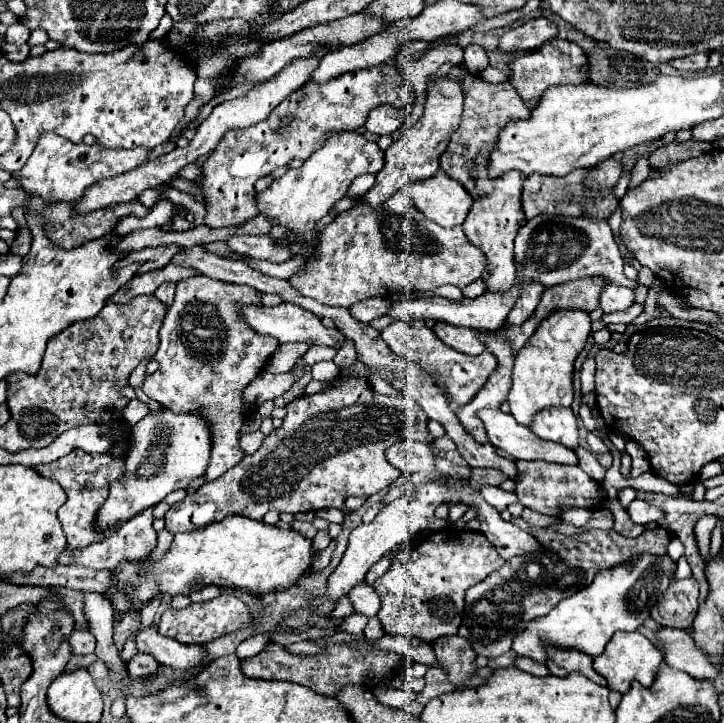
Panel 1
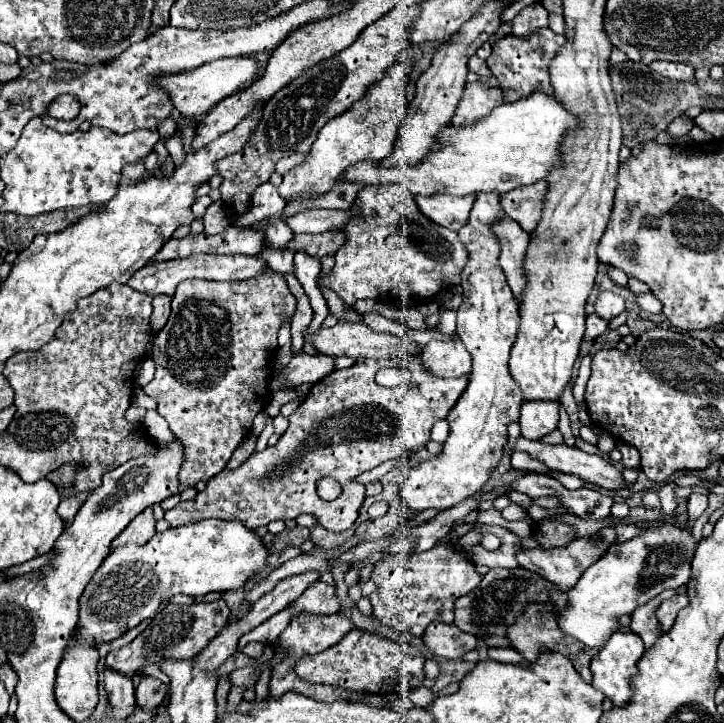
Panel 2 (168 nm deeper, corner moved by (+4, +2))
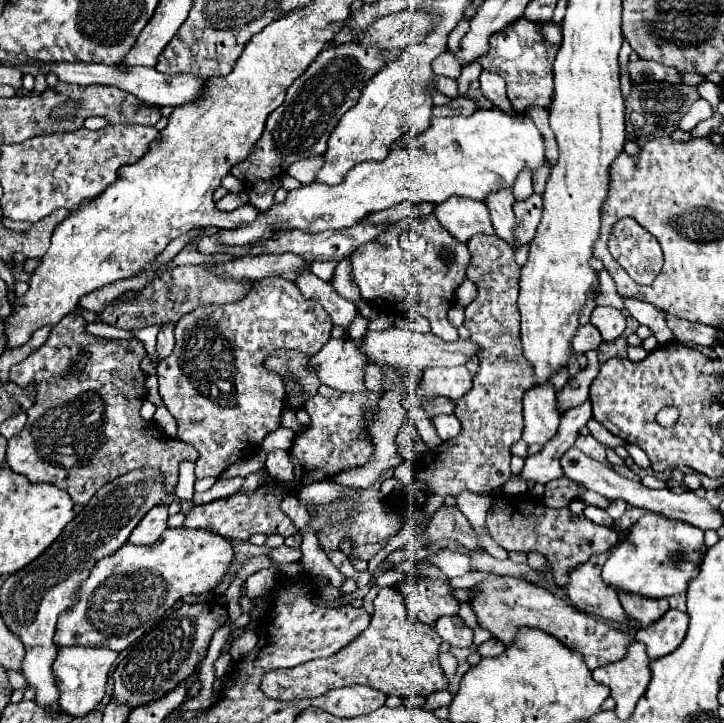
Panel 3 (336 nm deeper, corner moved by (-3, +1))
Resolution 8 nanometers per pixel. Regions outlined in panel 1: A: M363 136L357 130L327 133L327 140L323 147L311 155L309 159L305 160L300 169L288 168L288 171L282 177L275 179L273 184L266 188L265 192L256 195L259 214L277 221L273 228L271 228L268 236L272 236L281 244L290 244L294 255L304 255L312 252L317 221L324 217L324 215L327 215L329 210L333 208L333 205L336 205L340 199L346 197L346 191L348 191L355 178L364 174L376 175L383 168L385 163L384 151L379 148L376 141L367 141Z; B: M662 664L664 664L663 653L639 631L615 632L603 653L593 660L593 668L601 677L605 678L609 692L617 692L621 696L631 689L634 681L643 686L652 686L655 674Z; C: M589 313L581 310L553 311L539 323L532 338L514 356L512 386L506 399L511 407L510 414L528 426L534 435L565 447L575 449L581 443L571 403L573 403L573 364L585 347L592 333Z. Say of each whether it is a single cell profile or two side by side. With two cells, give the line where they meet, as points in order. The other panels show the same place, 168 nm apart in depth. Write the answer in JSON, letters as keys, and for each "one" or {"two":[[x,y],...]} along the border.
{"A":"one","B":"one","C":{"two":[[570,408],[549,407],[540,410],[532,418],[528,426]]}}

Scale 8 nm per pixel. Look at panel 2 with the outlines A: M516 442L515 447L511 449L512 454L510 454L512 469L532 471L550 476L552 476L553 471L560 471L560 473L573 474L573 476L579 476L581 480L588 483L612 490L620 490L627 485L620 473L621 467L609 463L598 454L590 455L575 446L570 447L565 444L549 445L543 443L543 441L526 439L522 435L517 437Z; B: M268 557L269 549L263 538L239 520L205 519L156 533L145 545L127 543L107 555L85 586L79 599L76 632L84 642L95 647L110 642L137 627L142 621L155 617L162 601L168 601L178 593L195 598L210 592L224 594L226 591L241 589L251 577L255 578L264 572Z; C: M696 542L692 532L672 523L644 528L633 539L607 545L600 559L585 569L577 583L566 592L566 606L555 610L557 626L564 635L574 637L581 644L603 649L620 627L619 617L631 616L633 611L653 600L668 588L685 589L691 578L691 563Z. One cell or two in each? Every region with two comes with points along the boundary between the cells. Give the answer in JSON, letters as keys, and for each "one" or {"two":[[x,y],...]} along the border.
{"A":{"two":[[512,453],[515,451],[527,452],[542,461],[552,471]]},"B":"one","C":"one"}

